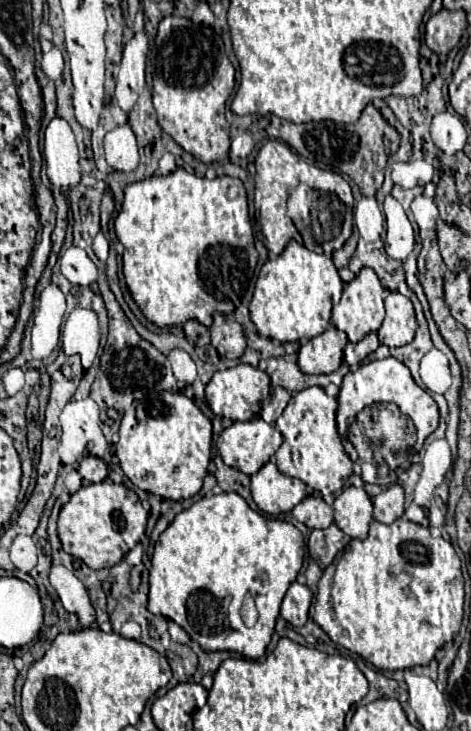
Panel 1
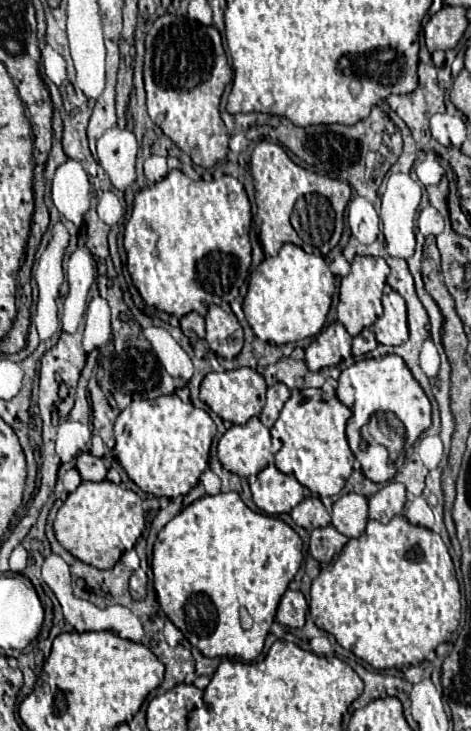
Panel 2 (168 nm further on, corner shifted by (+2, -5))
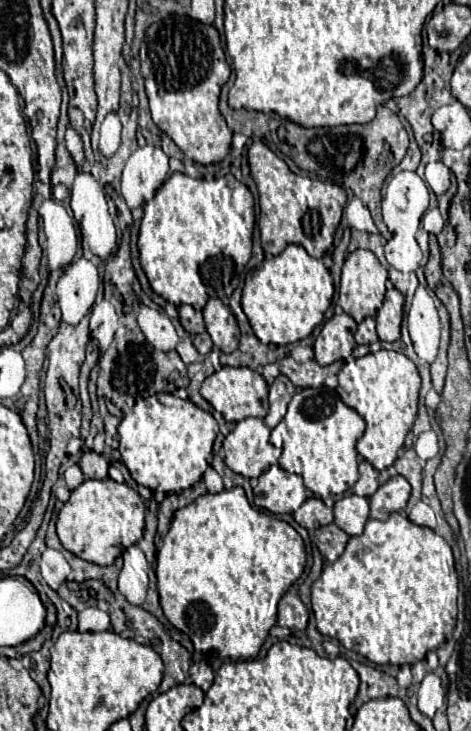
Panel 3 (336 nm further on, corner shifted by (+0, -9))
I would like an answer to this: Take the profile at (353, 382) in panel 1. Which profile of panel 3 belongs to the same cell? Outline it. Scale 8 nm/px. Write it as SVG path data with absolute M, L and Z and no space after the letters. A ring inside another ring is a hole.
M381 349L359 359L347 359L339 369L337 393L345 405L355 409L367 423L365 435L359 439L356 449L360 456L377 470L393 465L397 451L403 447L405 435L413 427L417 417L417 399L421 377L409 357L397 351ZM393 459L393 461L391 461Z

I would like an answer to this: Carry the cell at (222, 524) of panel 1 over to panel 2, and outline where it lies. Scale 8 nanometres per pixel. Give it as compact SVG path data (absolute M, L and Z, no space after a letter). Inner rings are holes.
M231 491L219 493L215 497L205 495L175 515L157 535L151 571L161 609L181 629L193 647L197 647L205 657L233 657L241 661L253 661L263 651L265 637L269 635L271 623L275 621L279 599L299 571L301 561L301 537L285 521L251 511L241 501L241 497Z

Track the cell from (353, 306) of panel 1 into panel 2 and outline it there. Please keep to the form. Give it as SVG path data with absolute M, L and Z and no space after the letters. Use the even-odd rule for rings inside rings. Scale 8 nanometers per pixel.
M357 255L351 263L351 273L341 279L339 285L339 305L337 305L337 321L347 329L351 337L357 337L365 327L371 327L381 317L381 295L385 289L385 279L389 275L389 267L381 257L361 257Z

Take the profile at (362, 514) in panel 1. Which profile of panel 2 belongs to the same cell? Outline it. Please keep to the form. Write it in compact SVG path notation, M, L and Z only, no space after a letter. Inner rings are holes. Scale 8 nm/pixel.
M347 493L333 503L331 525L345 537L361 537L367 525L367 497Z

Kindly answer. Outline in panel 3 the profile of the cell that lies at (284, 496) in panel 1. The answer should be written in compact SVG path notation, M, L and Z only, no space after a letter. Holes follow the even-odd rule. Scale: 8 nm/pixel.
M279 465L269 467L261 477L255 493L255 505L275 515L293 513L307 499L307 489L301 475L287 473Z

